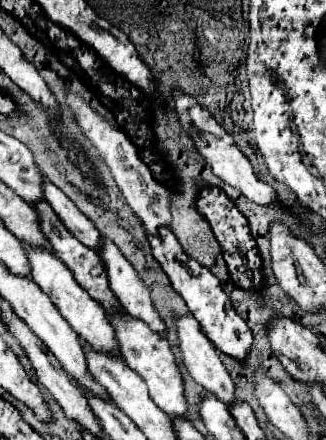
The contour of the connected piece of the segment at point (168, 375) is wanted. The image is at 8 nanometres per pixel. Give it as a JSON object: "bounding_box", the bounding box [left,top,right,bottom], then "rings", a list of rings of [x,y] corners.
{"bounding_box":[107,309,187,417],"rings":[[[119,309],[119,313],[107,313],[107,319],[111,321],[115,329],[115,337],[119,341],[119,353],[127,361],[127,365],[147,383],[151,399],[171,417],[179,417],[187,413],[185,397],[183,397],[183,381],[181,373],[177,371],[175,357],[169,349],[169,343],[159,337],[159,333],[151,331],[151,327],[137,317],[131,317],[125,309]]]}

